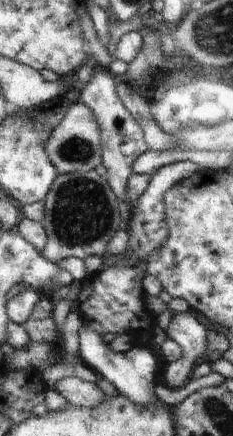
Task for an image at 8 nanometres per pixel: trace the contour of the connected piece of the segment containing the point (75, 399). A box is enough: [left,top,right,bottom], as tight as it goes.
[54,377,105,407]

